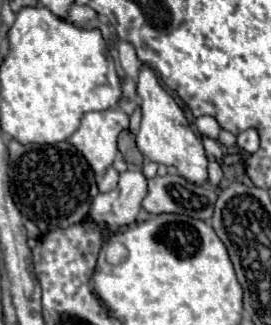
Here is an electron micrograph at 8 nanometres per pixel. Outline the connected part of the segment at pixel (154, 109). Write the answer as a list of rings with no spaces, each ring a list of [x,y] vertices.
[[[141,66],[137,94],[143,100],[143,104],[141,104],[143,118],[141,118],[141,128],[137,134],[137,148],[141,150],[145,160],[165,164],[165,166],[175,166],[177,172],[185,180],[191,180],[193,184],[199,184],[199,186],[207,184],[209,182],[207,156],[205,156],[205,148],[201,144],[201,138],[191,130],[183,110],[177,106],[173,96],[169,96],[161,88],[155,72],[149,66]]]

